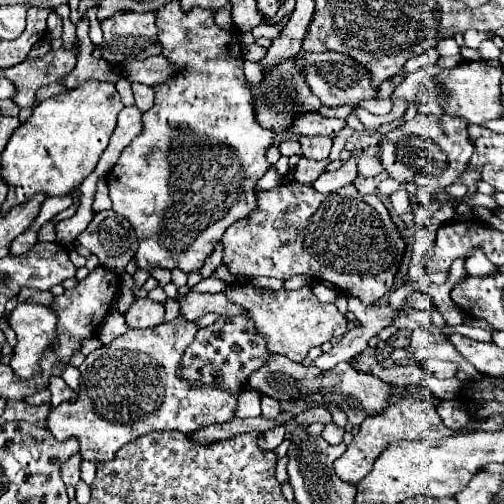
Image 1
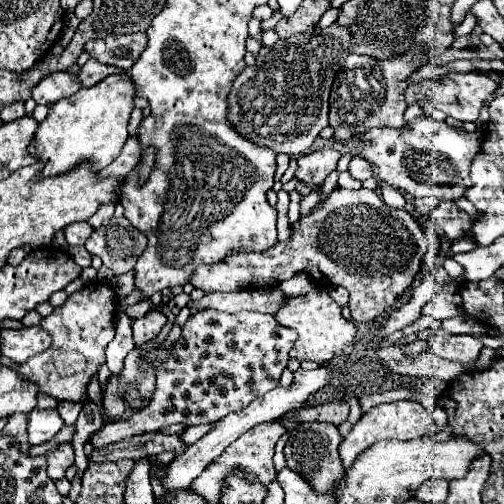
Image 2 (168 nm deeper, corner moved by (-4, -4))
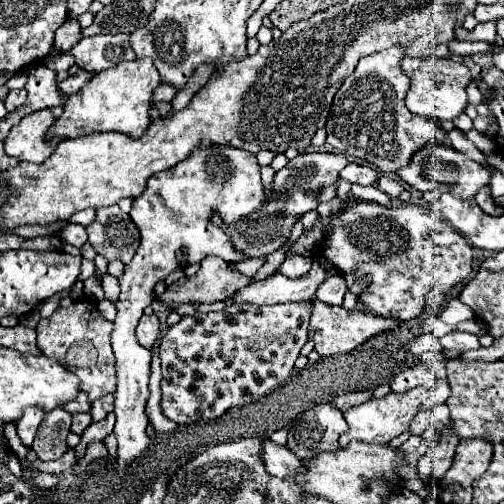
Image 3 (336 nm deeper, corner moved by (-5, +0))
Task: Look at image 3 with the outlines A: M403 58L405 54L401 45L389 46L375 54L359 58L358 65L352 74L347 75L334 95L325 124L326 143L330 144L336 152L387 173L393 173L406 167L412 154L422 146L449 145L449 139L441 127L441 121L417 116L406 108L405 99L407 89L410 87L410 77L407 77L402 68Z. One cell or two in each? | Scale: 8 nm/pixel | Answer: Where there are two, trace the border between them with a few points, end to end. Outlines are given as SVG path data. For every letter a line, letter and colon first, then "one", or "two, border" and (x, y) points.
A: one

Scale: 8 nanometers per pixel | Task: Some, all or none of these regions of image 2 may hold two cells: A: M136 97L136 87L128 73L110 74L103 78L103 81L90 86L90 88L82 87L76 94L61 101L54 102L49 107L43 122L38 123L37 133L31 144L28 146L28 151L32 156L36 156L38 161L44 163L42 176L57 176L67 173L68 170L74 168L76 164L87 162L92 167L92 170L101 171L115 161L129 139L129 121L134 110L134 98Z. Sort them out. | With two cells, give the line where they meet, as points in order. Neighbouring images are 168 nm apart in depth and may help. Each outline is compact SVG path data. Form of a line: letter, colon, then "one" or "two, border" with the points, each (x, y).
A: one

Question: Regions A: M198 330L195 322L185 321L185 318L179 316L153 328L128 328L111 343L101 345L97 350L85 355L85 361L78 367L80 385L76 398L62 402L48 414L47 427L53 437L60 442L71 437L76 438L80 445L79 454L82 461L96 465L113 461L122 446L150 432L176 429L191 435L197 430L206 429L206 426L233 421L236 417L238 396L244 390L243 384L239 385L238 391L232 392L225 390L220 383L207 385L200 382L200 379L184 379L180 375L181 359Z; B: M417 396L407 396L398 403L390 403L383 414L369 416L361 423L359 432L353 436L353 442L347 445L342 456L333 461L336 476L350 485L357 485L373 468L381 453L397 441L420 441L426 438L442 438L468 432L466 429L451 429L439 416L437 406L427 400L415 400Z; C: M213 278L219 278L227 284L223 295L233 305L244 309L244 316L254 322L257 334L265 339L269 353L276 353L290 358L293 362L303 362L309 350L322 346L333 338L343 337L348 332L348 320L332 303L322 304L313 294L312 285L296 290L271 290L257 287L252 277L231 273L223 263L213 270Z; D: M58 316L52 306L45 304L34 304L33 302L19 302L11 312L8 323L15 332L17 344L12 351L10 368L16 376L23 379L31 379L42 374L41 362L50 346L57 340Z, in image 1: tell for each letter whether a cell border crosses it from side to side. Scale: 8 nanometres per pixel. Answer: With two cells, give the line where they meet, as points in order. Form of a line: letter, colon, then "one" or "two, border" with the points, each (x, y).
A: one
B: one
C: one
D: one

